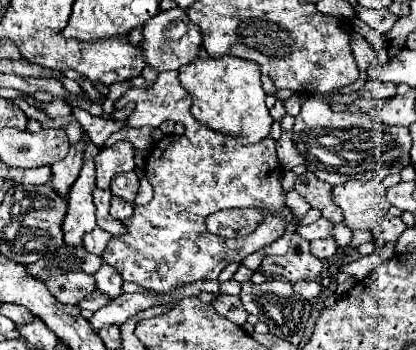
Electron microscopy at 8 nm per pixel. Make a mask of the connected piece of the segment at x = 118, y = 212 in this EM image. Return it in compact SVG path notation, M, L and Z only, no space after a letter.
M112 198L112 202L110 202L110 216L112 218L116 218L116 220L120 220L120 222L124 222L126 218L130 218L132 216L132 210L134 210L134 206L130 204L130 202L126 202L126 200L120 200L120 198Z

